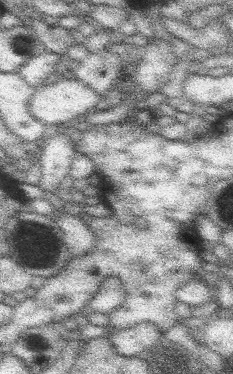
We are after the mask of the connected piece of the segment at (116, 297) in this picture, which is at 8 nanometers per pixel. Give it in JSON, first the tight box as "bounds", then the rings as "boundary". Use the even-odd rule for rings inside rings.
{"bounds":[88,276,127,316],"boundary":[[[108,276],[100,284],[98,292],[88,304],[88,316],[96,312],[109,315],[116,308],[120,307],[126,298],[127,290],[119,276]]]}

